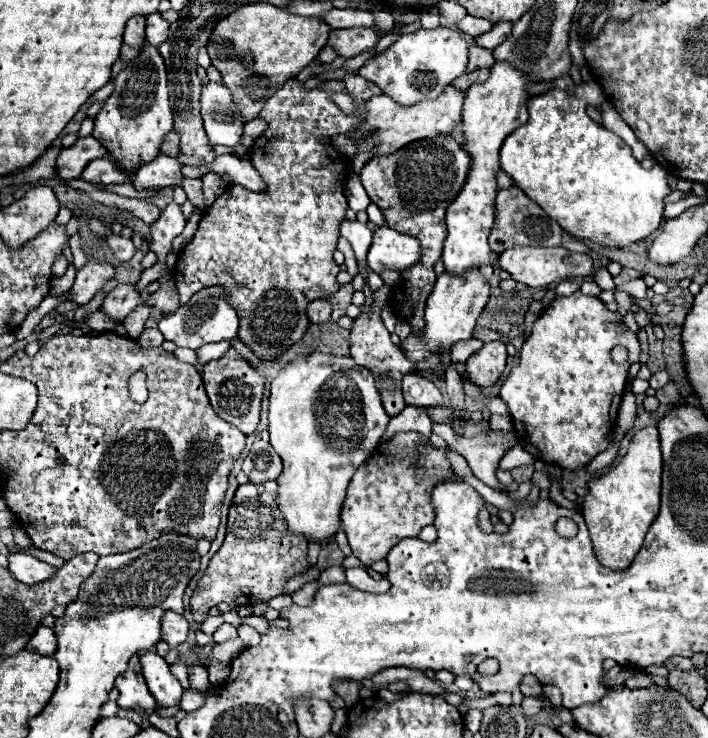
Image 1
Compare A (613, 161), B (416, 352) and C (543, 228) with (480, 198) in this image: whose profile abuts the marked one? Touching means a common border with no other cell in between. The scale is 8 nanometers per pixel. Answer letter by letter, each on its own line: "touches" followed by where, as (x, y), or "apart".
A: touches (513, 131)
B: touches (463, 272)
C: touches (493, 225)

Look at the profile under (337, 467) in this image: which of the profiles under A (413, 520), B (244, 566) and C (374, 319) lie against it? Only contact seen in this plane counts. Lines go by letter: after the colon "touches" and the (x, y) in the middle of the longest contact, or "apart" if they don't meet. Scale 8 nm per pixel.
A: touches (351, 478)
B: touches (283, 516)
C: touches (374, 383)

